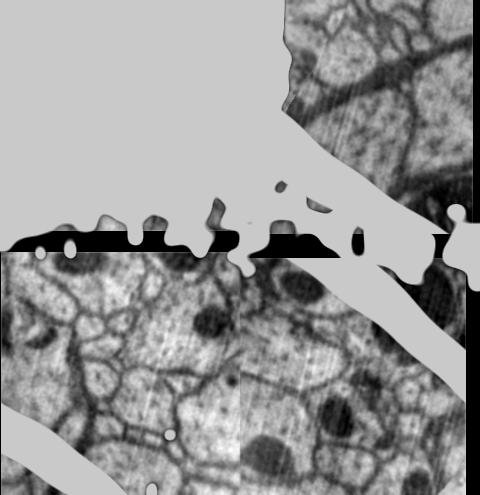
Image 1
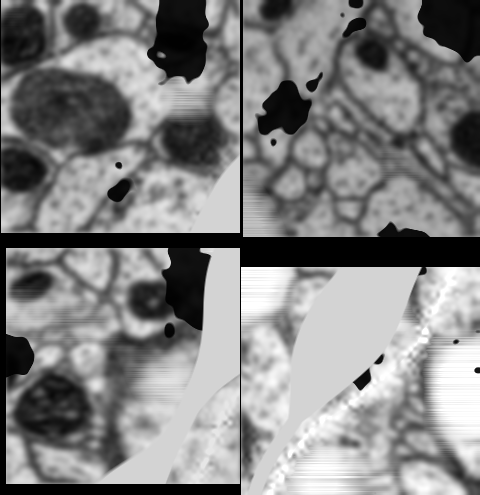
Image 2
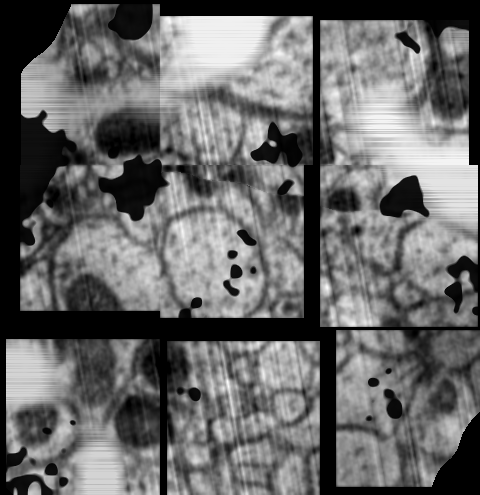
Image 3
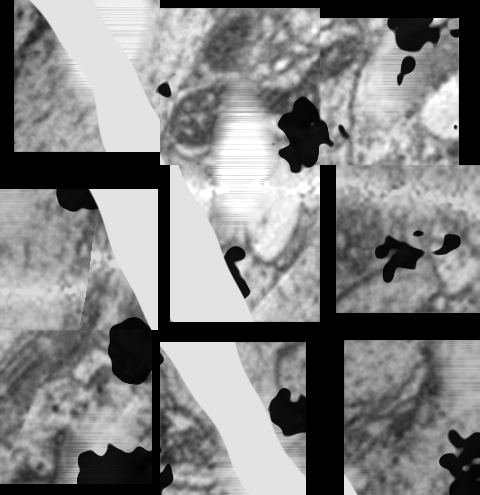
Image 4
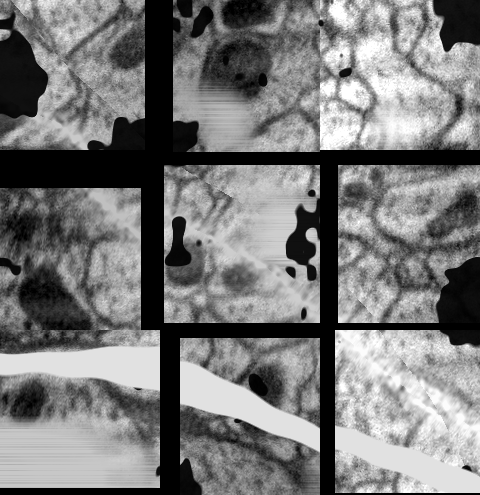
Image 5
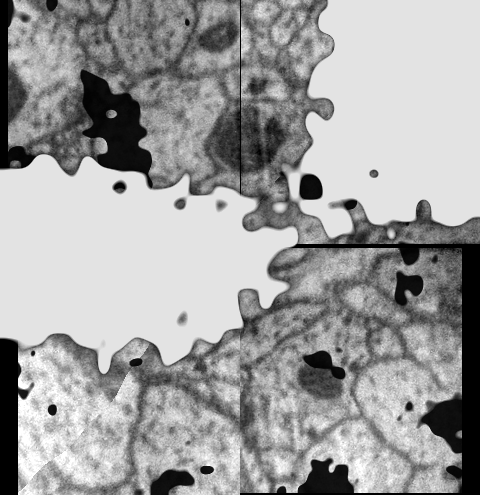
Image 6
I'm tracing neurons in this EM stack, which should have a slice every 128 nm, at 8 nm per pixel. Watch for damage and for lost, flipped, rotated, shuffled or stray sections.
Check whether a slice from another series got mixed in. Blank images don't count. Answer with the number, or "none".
4

